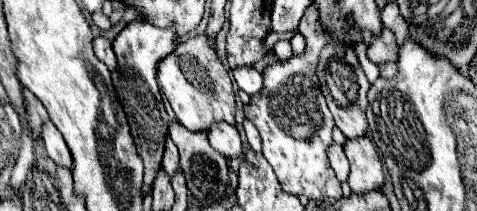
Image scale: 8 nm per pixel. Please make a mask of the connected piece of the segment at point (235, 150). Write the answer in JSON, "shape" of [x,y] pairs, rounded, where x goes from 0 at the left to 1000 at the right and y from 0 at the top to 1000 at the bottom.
{"shape":[[[457,573],[432,621],[432,640],[436,640],[440,687],[474,754],[491,754],[507,735],[507,668],[503,668],[503,630],[495,621],[495,602],[470,573]]]}

